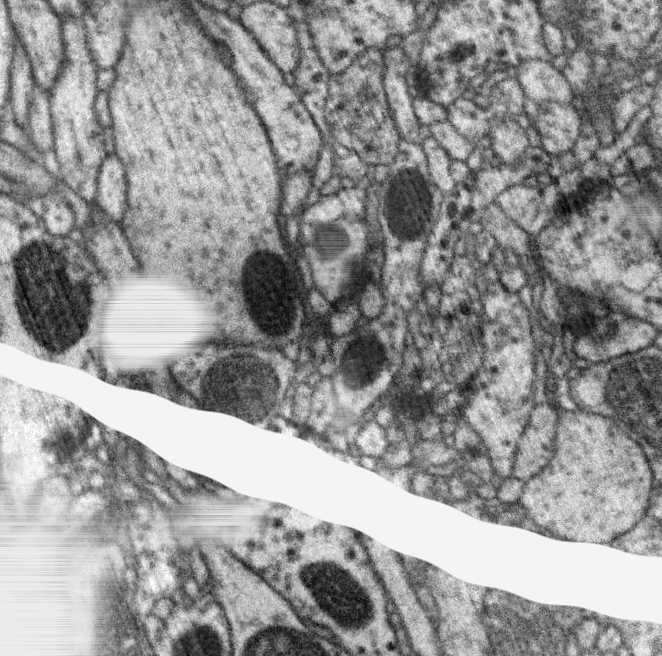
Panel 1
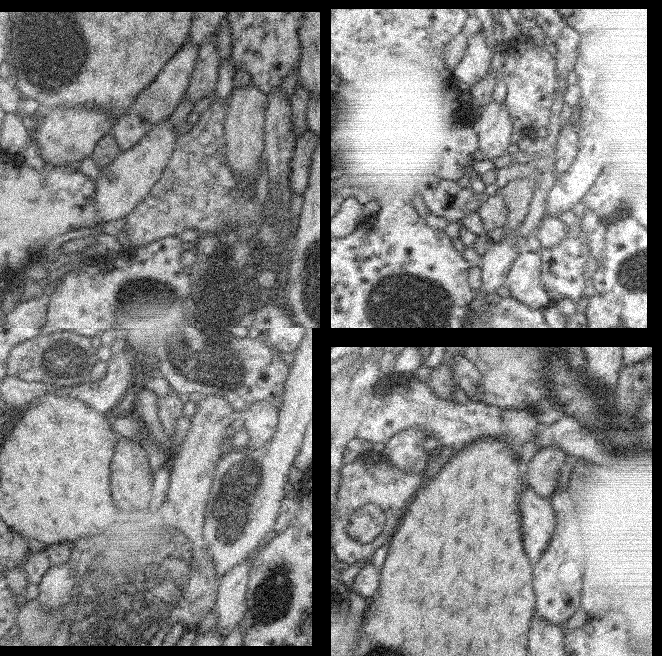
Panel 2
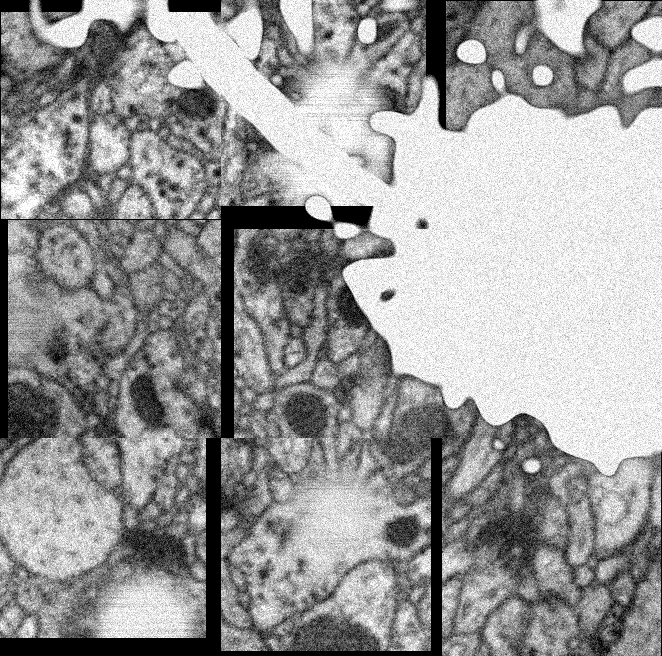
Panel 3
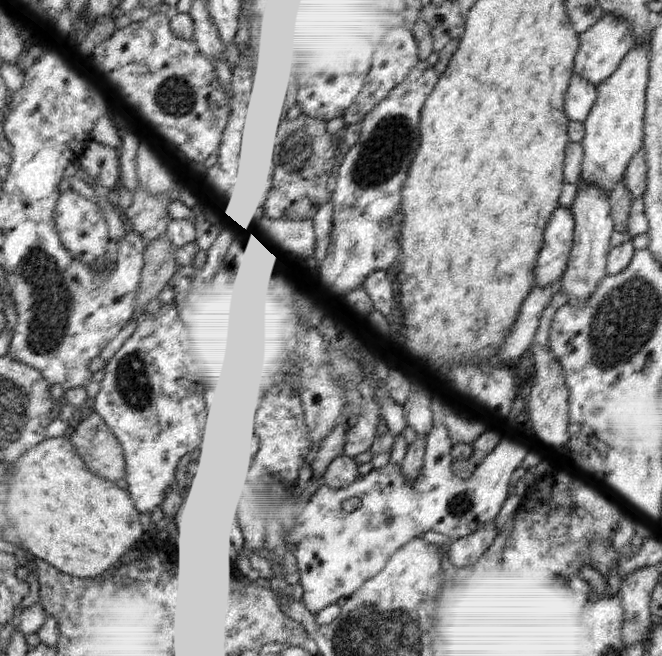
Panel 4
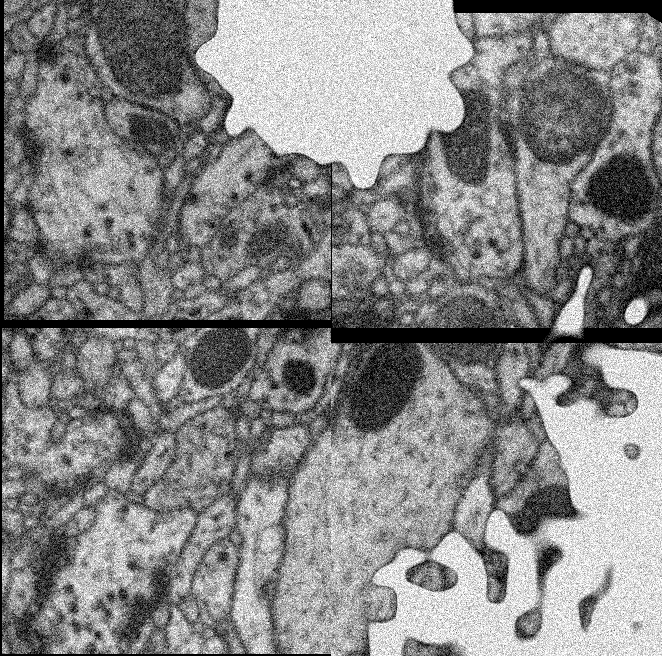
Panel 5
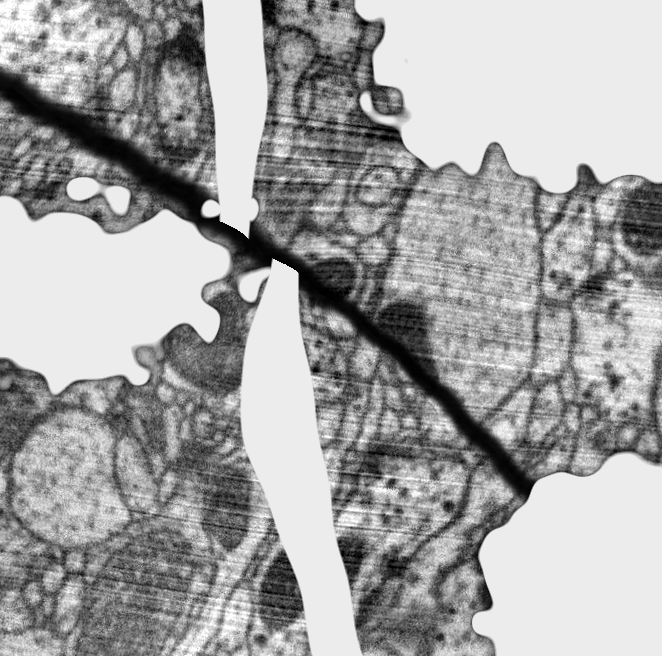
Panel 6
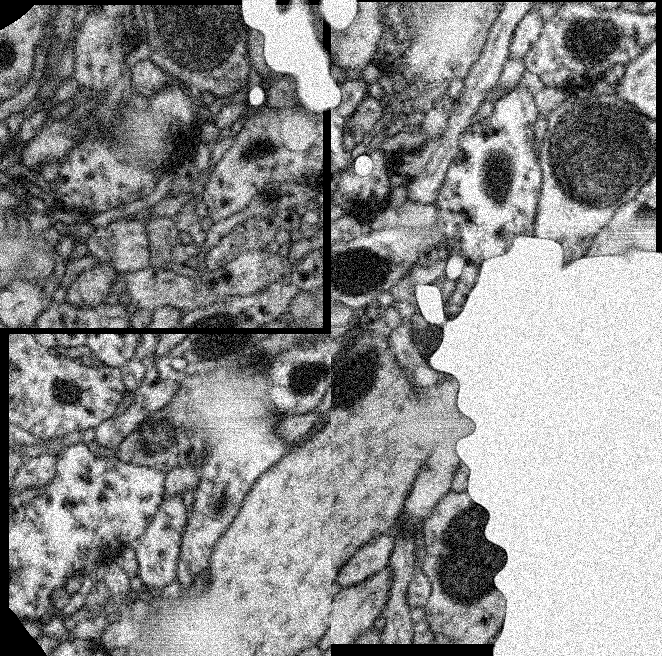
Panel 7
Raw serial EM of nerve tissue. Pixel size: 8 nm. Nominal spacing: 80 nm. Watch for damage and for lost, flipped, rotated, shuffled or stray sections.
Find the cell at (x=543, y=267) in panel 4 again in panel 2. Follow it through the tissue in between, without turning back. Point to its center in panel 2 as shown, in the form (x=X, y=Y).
(x=538, y=516)

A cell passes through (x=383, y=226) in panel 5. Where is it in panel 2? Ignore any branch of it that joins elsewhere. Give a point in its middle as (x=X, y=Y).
(x=261, y=421)

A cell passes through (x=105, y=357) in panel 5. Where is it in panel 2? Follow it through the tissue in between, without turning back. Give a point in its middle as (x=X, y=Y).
(x=496, y=128)

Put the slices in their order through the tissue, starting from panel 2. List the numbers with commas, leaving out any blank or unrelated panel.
2, 6, 5, 1, 7, 3, 4

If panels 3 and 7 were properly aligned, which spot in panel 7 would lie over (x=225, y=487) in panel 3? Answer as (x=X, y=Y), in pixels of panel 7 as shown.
(x=391, y=167)

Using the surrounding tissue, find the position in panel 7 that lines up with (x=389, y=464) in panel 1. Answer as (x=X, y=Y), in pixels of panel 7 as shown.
(x=419, y=188)

